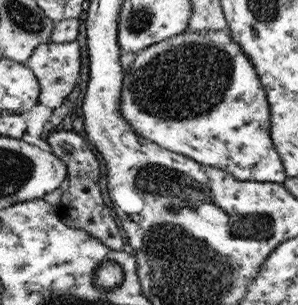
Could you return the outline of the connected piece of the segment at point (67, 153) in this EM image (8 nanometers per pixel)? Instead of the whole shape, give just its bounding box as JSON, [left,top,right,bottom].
[48,130,126,250]

